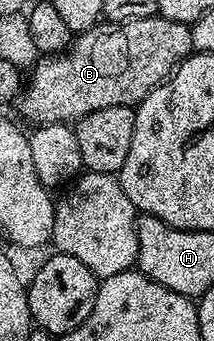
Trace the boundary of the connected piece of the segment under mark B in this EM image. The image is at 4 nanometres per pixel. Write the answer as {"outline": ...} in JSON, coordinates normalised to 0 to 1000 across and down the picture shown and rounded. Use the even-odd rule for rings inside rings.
{"outline":[[[696,47],[668,59],[598,59],[519,79],[477,65],[407,94],[350,103],[304,150],[238,161],[145,205],[93,273],[103,340],[159,370],[360,358],[449,323],[505,323],[505,311],[603,317],[645,308],[673,284],[734,258],[874,164],[907,152],[883,70],[804,65],[766,50]]]}

